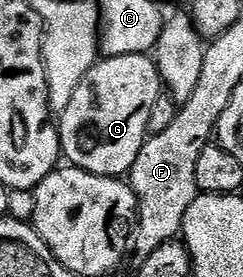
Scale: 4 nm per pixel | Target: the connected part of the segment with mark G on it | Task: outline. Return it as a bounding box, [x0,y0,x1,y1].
[57,53,164,178]

